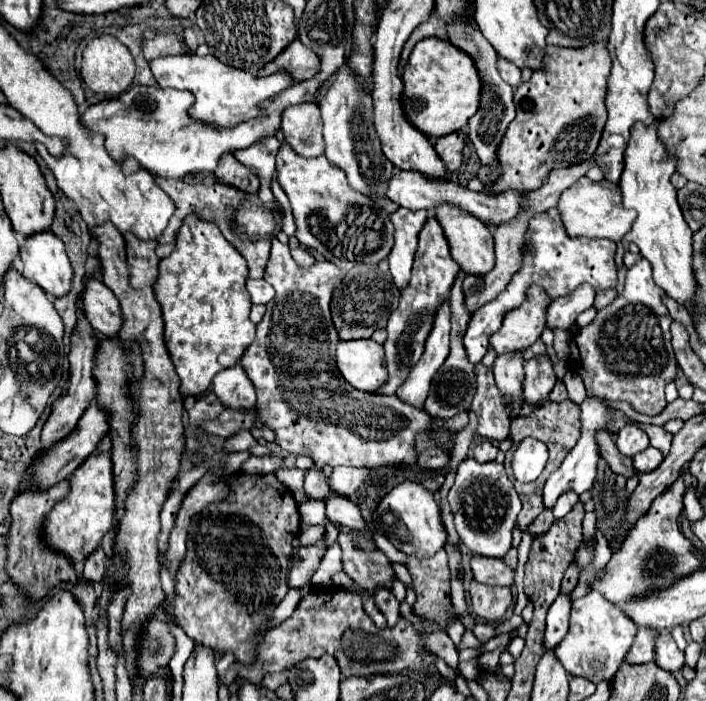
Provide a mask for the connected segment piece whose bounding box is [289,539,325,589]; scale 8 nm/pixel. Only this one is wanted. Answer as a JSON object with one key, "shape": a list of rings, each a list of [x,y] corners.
{"shape":[[[321,539],[313,547],[299,547],[295,551],[293,567],[289,573],[289,589],[303,589],[311,581],[313,573],[317,571],[319,563],[321,563],[323,543],[325,543],[325,539]]]}

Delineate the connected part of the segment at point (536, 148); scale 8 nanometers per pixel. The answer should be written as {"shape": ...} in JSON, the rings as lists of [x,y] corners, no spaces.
{"shape":[[[599,41],[593,45],[587,45],[587,49],[561,49],[561,47],[547,47],[545,55],[545,69],[527,83],[521,83],[515,89],[515,103],[517,103],[517,117],[511,121],[501,147],[497,151],[499,163],[503,169],[503,175],[497,185],[489,185],[491,189],[521,189],[521,191],[533,191],[539,189],[551,169],[561,169],[569,165],[579,165],[581,161],[587,161],[593,157],[605,121],[607,121],[607,109],[605,109],[605,85],[609,77],[609,51],[605,49],[607,41]]]}

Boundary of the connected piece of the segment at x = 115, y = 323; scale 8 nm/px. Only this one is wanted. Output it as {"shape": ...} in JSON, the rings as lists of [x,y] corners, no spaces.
{"shape":[[[89,279],[79,293],[79,301],[83,307],[85,319],[97,333],[103,335],[117,335],[121,331],[123,319],[119,301],[115,299],[113,291],[107,289],[99,279]]]}

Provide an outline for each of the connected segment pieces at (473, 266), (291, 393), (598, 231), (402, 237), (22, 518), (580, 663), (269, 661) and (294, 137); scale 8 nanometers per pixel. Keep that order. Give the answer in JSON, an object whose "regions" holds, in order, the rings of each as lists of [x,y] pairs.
{"regions":[[[[437,205],[433,209],[433,215],[439,221],[439,225],[443,227],[443,233],[447,237],[447,243],[449,243],[453,259],[459,263],[459,267],[465,273],[483,275],[483,273],[493,269],[493,265],[495,265],[493,235],[491,235],[491,231],[489,231],[489,227],[485,223],[477,221],[475,217],[469,217],[469,213],[465,213],[463,209],[457,209],[453,205]]],[[[277,237],[271,239],[271,255],[269,255],[269,261],[267,261],[267,267],[265,267],[265,275],[263,279],[267,283],[273,285],[275,289],[275,297],[273,301],[269,301],[265,307],[265,317],[261,323],[257,323],[257,337],[255,341],[251,343],[251,347],[245,351],[243,359],[241,359],[241,365],[247,373],[247,377],[251,379],[255,391],[257,391],[257,417],[261,417],[261,427],[269,427],[273,433],[275,433],[275,443],[287,451],[287,453],[293,453],[293,455],[307,455],[313,459],[313,463],[323,469],[325,465],[329,467],[339,467],[339,465],[347,465],[347,467],[369,467],[369,469],[377,469],[377,467],[385,467],[385,465],[395,465],[395,463],[409,463],[409,465],[415,465],[417,463],[417,451],[415,451],[415,437],[423,431],[429,431],[431,429],[431,417],[429,413],[421,411],[421,409],[415,409],[403,401],[399,401],[395,395],[381,395],[381,393],[365,393],[365,391],[357,391],[353,389],[339,373],[337,369],[337,363],[335,363],[335,349],[337,349],[337,343],[339,343],[339,337],[337,337],[337,331],[333,327],[333,321],[331,321],[331,311],[329,311],[329,301],[331,301],[331,293],[335,289],[337,283],[341,283],[341,269],[335,267],[331,261],[315,261],[311,267],[301,267],[295,263],[295,259],[291,257],[289,253],[289,245],[283,245]]],[[[583,177],[581,181],[575,181],[565,193],[561,193],[557,209],[561,213],[561,221],[571,237],[603,237],[611,241],[621,241],[625,233],[629,231],[629,225],[633,225],[633,213],[629,213],[621,203],[621,189],[619,185],[613,185],[611,181],[591,181]]],[[[399,207],[391,217],[395,223],[395,247],[387,257],[387,261],[389,261],[395,285],[403,289],[411,277],[411,267],[417,251],[417,235],[423,229],[429,213],[425,209],[409,211]]],[[[61,481],[53,489],[47,489],[47,491],[25,491],[19,497],[15,497],[11,507],[9,507],[11,527],[9,527],[9,533],[7,533],[7,565],[5,565],[5,571],[7,571],[9,579],[13,581],[13,585],[17,585],[31,601],[41,601],[59,583],[71,583],[71,585],[79,583],[79,577],[77,577],[73,563],[67,557],[45,547],[41,533],[39,533],[45,513],[49,513],[49,509],[57,501],[61,501],[61,497],[65,497],[67,493],[69,493],[69,483]]],[[[591,591],[585,597],[571,603],[571,617],[569,617],[569,631],[563,641],[555,649],[555,657],[561,661],[569,675],[585,677],[595,685],[601,681],[609,681],[629,651],[633,637],[637,633],[637,625],[629,621],[629,617],[615,607],[613,603],[605,601],[601,593]]],[[[313,589],[309,595],[297,605],[293,615],[285,619],[279,627],[269,629],[257,645],[257,657],[251,667],[241,665],[241,683],[259,685],[265,673],[281,673],[289,667],[301,663],[309,657],[321,657],[329,653],[337,659],[339,669],[345,677],[367,677],[375,673],[399,673],[401,669],[427,669],[431,659],[435,657],[423,645],[421,635],[413,629],[413,625],[399,617],[399,623],[393,629],[377,629],[373,621],[365,615],[361,607],[361,597],[343,593],[339,589]]],[[[317,103],[287,107],[281,115],[281,131],[291,149],[301,157],[319,157],[325,151],[323,123]]]]}

